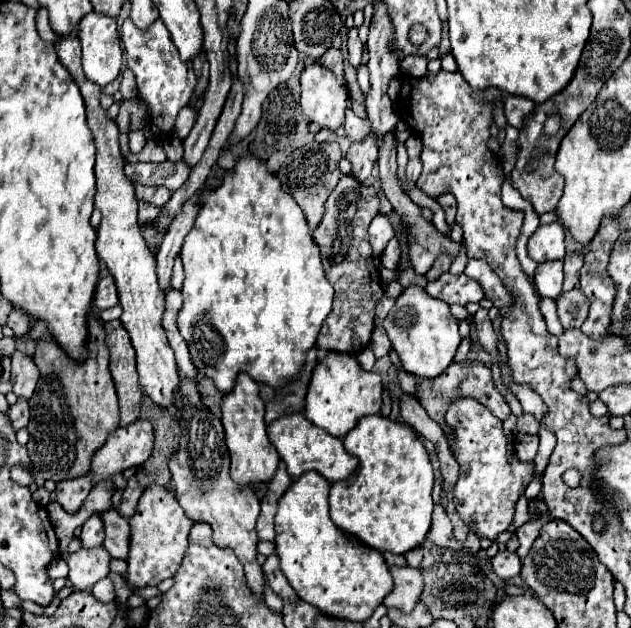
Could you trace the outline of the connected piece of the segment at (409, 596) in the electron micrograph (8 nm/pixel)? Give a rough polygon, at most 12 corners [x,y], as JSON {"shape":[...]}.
{"shape":[[391,566],[393,590],[383,606],[411,612],[423,576],[411,566]]}

